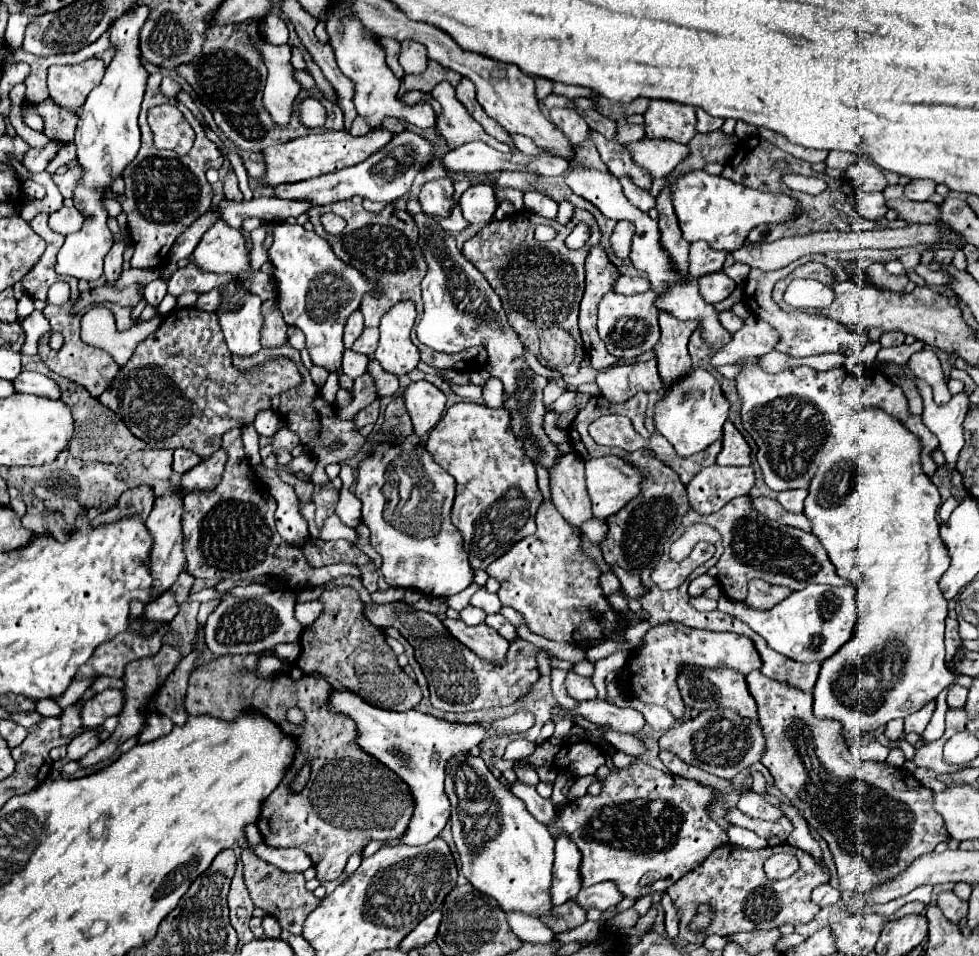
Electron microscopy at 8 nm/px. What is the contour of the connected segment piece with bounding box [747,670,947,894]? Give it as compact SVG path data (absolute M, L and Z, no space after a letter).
M759 670L747 674L747 684L751 696L757 700L759 720L767 740L767 752L761 762L773 774L777 788L789 798L789 802L799 810L809 826L813 826L829 844L843 890L851 894L867 894L905 872L905 868L909 868L915 858L933 852L933 848L947 838L943 818L937 816L937 810L933 808L933 790L925 788L903 768L895 768L885 762L863 762L853 758L843 740L841 722L817 718L813 714L811 692L771 680Z

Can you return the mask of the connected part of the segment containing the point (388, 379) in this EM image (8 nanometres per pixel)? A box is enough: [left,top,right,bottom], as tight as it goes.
[367,360,399,398]

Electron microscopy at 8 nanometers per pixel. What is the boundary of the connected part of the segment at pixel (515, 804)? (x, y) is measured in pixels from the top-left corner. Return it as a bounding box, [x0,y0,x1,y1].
[445,756,553,918]

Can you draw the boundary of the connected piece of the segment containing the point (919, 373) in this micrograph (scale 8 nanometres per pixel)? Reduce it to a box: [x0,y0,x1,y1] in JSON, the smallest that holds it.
[907,348,951,404]

